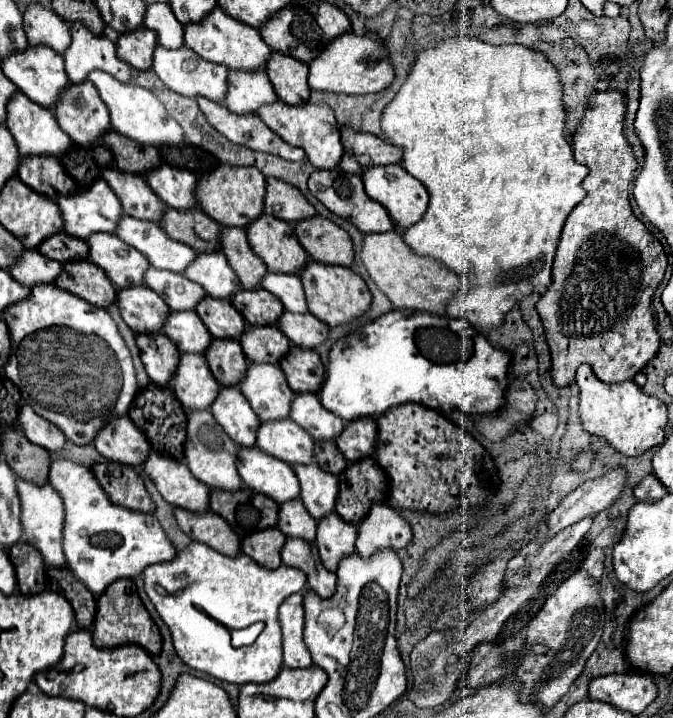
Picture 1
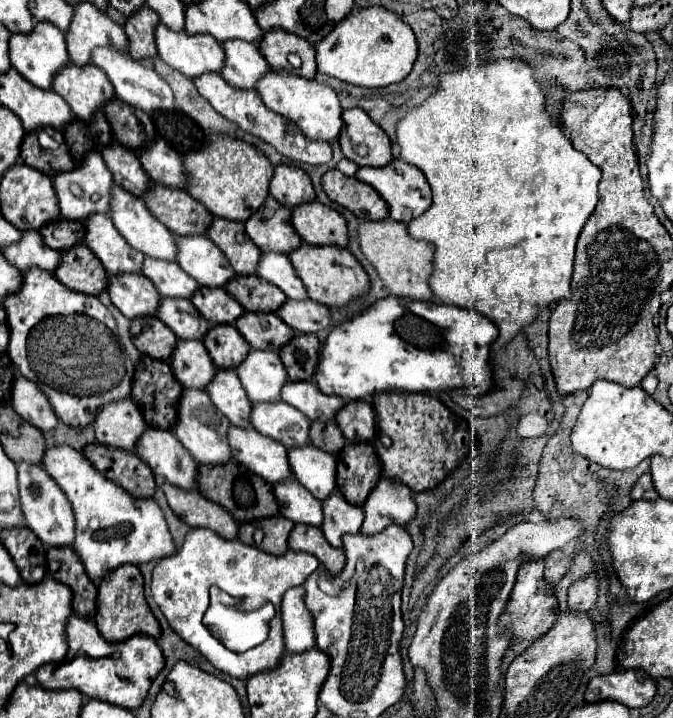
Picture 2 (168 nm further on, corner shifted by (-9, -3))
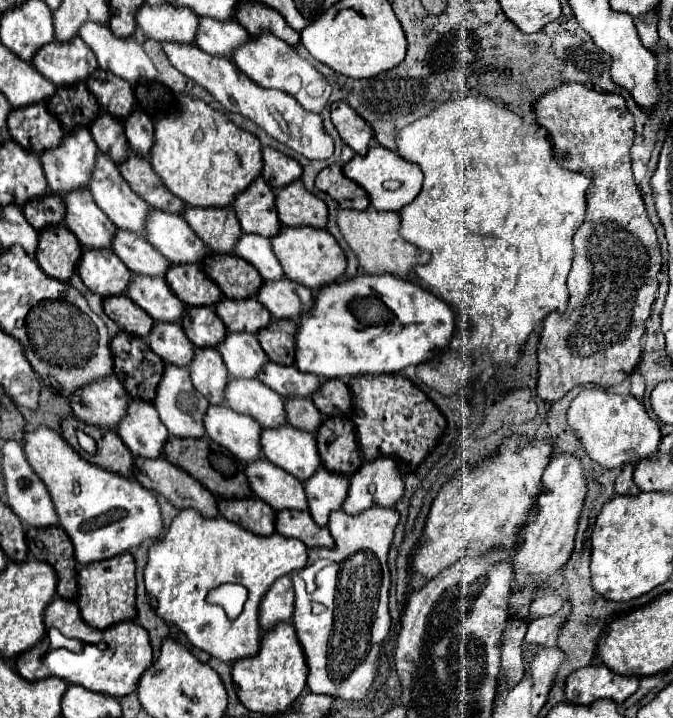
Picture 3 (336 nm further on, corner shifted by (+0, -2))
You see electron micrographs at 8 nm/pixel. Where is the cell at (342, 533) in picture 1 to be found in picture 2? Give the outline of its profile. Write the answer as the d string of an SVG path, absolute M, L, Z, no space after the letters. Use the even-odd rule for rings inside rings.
M335 492L327 502L323 502L323 514L325 520L321 524L321 530L325 534L325 540L333 548L343 546L345 534L359 534L359 528L363 524L363 510L359 506L347 506L347 500L343 494Z

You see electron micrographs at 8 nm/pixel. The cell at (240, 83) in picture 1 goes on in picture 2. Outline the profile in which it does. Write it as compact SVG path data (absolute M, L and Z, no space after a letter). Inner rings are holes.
M227 42L223 50L227 54L227 66L221 74L223 80L237 90L257 90L257 82L271 70L259 46L251 46L249 42Z

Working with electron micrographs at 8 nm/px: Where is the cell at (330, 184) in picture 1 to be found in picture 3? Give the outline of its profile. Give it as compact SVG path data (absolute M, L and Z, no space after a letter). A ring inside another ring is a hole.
M330 165L322 173L318 173L316 189L328 193L334 201L338 201L342 209L364 211L370 205L364 189L358 189L358 185L344 177L340 169L342 169L340 165Z

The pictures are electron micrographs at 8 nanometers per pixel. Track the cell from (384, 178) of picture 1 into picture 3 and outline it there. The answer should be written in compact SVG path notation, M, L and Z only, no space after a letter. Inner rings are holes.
M376 145L370 147L366 155L354 155L344 167L342 167L344 175L348 175L350 181L358 183L370 197L370 203L378 209L378 211L400 211L404 205L408 205L410 201L416 199L416 195L422 189L422 171L416 163L410 163L406 159L402 159L398 153Z

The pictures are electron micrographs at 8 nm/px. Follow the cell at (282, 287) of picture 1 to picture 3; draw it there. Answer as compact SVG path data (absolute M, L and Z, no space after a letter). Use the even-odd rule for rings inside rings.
M242 233L234 245L234 255L252 263L266 281L276 281L276 277L284 277L282 267L272 251L270 239L262 235Z

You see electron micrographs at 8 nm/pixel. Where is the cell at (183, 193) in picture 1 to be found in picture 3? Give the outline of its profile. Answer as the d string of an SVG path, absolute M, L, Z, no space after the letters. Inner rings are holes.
M136 109L134 113L130 113L130 117L124 119L124 131L126 131L126 139L130 143L130 149L138 155L148 157L150 147L154 143L152 119L144 111Z

